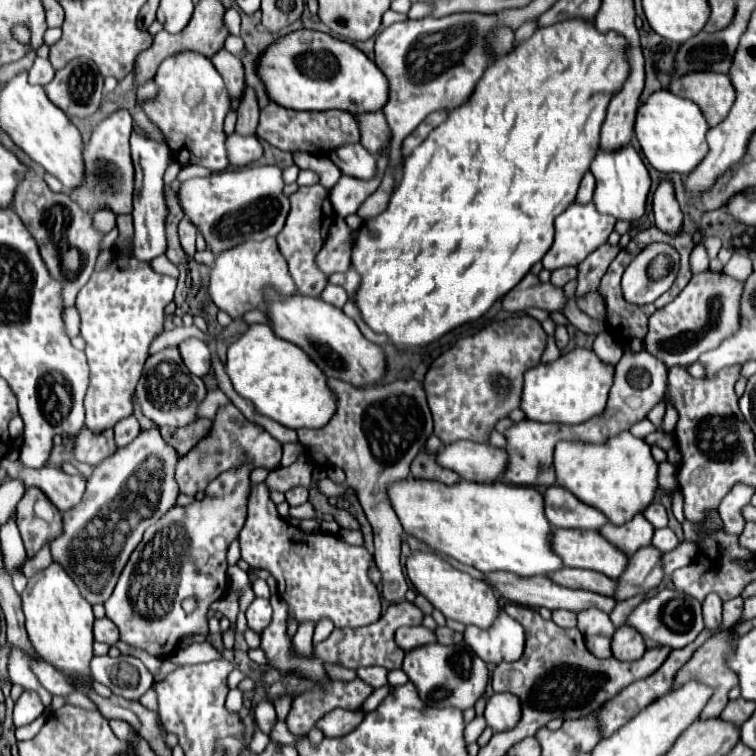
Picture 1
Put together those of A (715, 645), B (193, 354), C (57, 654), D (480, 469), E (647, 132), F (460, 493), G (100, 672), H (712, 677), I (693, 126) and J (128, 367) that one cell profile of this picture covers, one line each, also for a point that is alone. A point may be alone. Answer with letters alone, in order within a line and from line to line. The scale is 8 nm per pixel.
A H
B
C
D
E I
F
G
J

